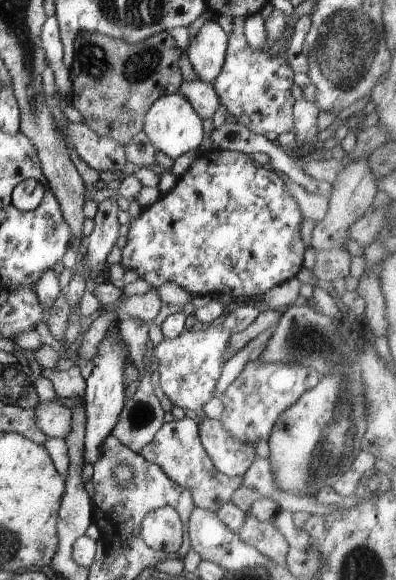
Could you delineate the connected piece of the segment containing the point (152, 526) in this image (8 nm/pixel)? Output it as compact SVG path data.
M160 507L142 518L140 536L155 551L177 552L183 537L183 523L172 507Z

